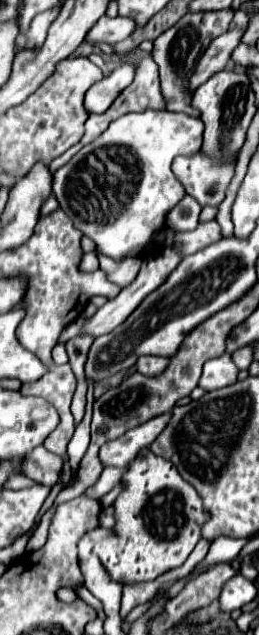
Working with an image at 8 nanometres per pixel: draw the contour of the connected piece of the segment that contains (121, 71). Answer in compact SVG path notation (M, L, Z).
M121 64L109 76L105 76L103 82L93 84L85 94L85 108L89 110L89 114L105 112L121 94L121 90L133 80L133 74L135 74L133 66Z

